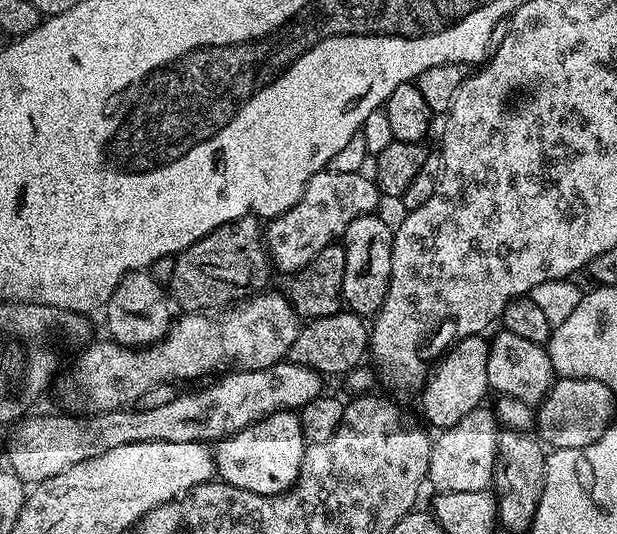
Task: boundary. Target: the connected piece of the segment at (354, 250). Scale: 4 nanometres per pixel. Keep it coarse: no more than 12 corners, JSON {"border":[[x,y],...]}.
{"border":[[360,215],[344,231],[341,299],[377,314],[393,268],[391,223]]}

